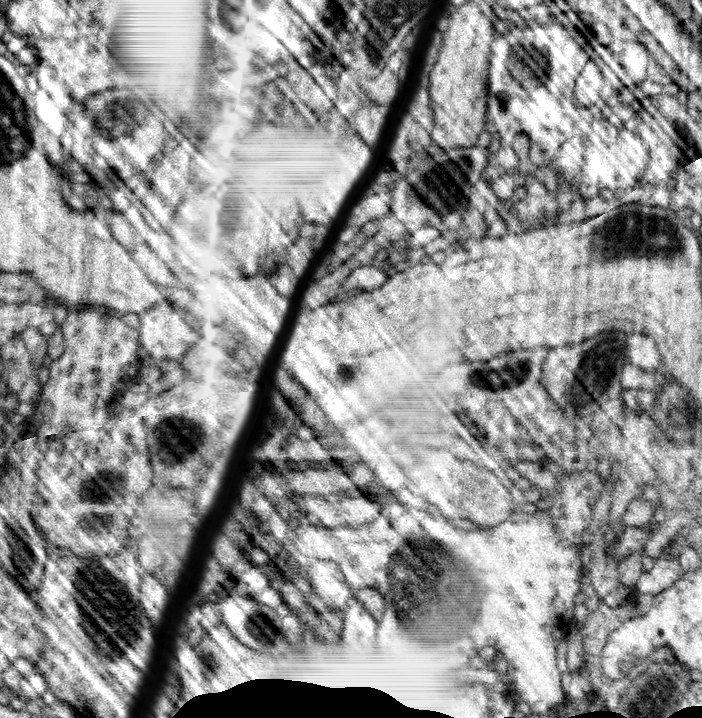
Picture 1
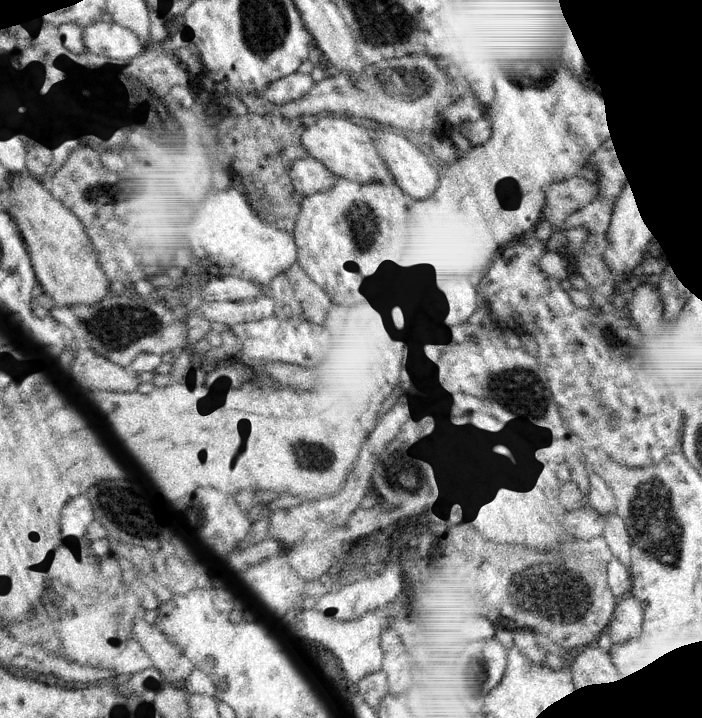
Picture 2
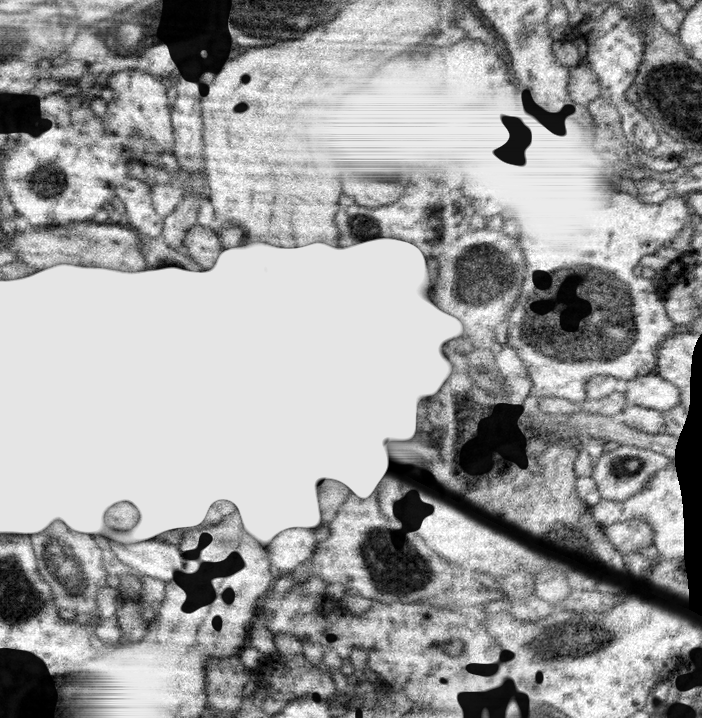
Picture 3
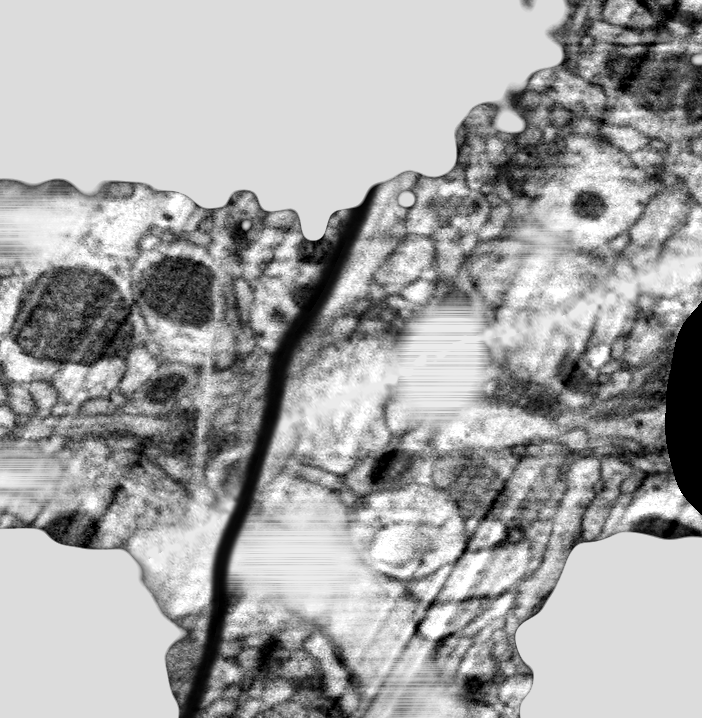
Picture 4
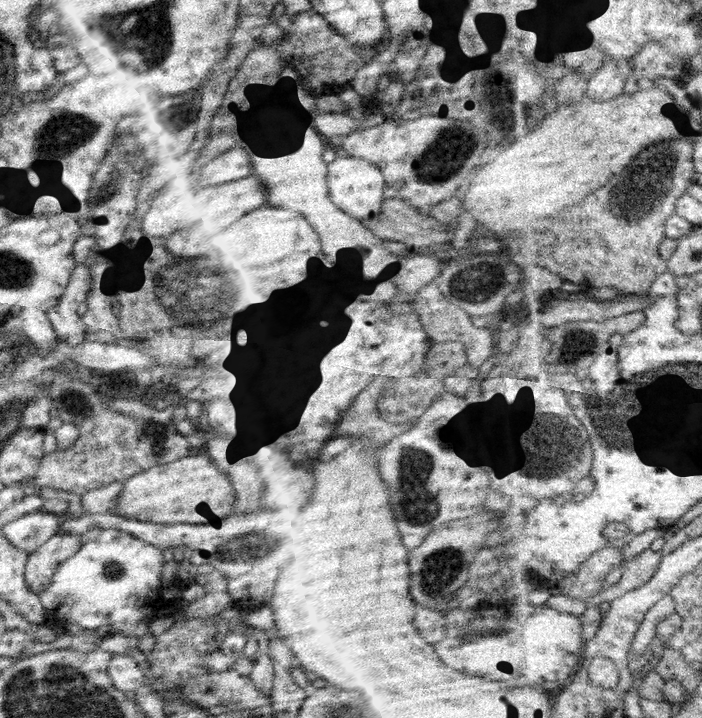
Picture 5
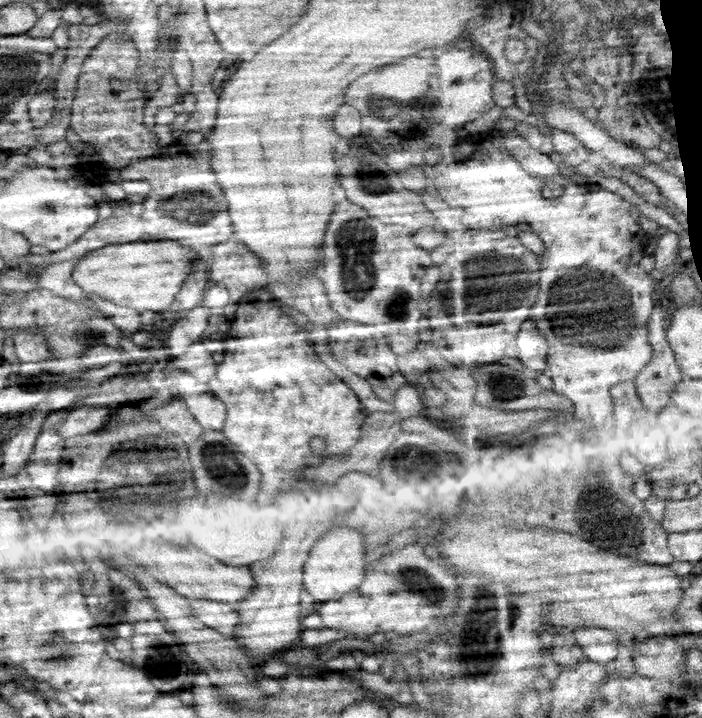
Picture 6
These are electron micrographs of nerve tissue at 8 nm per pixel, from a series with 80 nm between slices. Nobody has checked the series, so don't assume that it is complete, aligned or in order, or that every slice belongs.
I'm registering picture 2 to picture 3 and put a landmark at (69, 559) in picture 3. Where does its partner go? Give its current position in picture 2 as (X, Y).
(388, 92)

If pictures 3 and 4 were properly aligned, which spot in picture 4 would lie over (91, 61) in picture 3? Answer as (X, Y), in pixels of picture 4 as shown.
(548, 85)

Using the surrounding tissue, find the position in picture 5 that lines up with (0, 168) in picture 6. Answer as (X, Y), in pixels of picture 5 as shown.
(67, 619)

